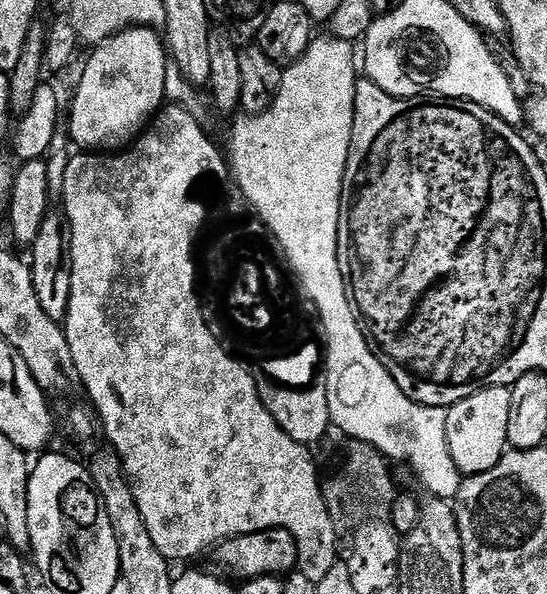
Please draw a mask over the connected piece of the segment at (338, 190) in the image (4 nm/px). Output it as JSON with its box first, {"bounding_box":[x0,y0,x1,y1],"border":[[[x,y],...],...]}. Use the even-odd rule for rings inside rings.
{"bounding_box":[228,38,464,501],"border":[[[311,38],[308,49],[295,63],[289,64],[282,72],[282,84],[267,111],[258,115],[239,114],[234,128],[230,131],[230,151],[228,147],[229,170],[234,181],[242,190],[243,197],[259,210],[267,227],[274,227],[278,238],[286,244],[290,259],[297,268],[298,282],[309,288],[310,298],[325,316],[330,333],[330,380],[328,382],[328,409],[330,422],[339,427],[347,440],[372,445],[395,464],[407,463],[414,475],[430,490],[435,499],[453,501],[457,497],[464,477],[452,461],[446,436],[445,407],[425,407],[412,401],[392,381],[388,369],[376,361],[368,349],[366,338],[352,313],[344,277],[340,273],[338,260],[338,226],[340,225],[340,205],[342,204],[342,178],[348,165],[348,153],[352,145],[352,125],[356,109],[356,85],[360,71],[354,68],[354,43],[343,39]]]}

